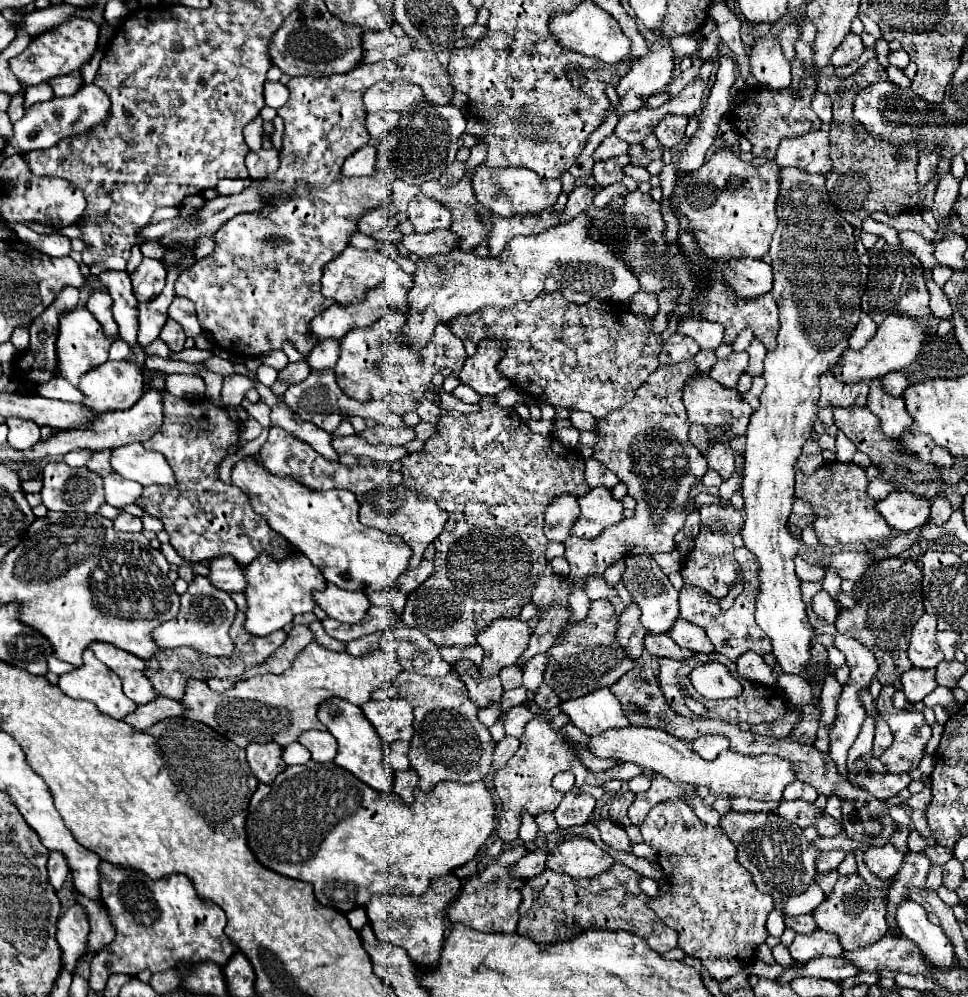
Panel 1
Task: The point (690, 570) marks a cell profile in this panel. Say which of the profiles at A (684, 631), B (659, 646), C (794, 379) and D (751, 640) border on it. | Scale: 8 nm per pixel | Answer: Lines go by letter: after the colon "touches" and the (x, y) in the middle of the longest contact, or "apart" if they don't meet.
A: apart
B: apart
C: touches (743, 521)
D: touches (703, 590)

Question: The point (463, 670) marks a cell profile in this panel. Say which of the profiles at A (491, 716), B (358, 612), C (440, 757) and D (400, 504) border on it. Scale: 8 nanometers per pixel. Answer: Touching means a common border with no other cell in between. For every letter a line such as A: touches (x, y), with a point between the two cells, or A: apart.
A: touches (489, 704)
B: apart
C: touches (465, 688)
D: apart

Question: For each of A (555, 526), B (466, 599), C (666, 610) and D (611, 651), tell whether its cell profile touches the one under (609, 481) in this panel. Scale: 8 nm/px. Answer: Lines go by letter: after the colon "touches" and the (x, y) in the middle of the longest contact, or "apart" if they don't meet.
A: apart
B: touches (584, 474)
C: apart
D: apart

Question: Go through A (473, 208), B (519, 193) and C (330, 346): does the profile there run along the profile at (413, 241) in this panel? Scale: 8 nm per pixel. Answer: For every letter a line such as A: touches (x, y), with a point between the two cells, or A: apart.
A: touches (456, 235)
B: apart
C: apart

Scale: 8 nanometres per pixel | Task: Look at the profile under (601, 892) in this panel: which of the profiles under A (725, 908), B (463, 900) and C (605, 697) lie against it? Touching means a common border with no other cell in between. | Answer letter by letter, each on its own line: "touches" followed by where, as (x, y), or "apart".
A: touches (662, 920)
B: touches (519, 905)
C: apart

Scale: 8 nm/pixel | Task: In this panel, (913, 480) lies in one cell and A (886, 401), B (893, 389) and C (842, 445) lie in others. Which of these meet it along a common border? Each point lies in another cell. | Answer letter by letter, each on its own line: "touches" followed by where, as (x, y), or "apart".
A: touches (879, 424)
B: apart
C: touches (849, 440)

